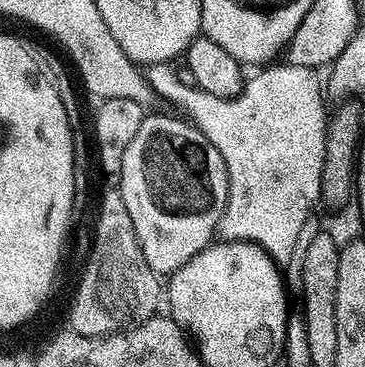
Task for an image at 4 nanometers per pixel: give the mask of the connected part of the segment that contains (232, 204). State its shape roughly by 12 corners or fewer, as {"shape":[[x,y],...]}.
{"shape":[[149,65],[225,159],[218,240],[285,267],[321,201],[329,116],[309,67],[236,97]]}

